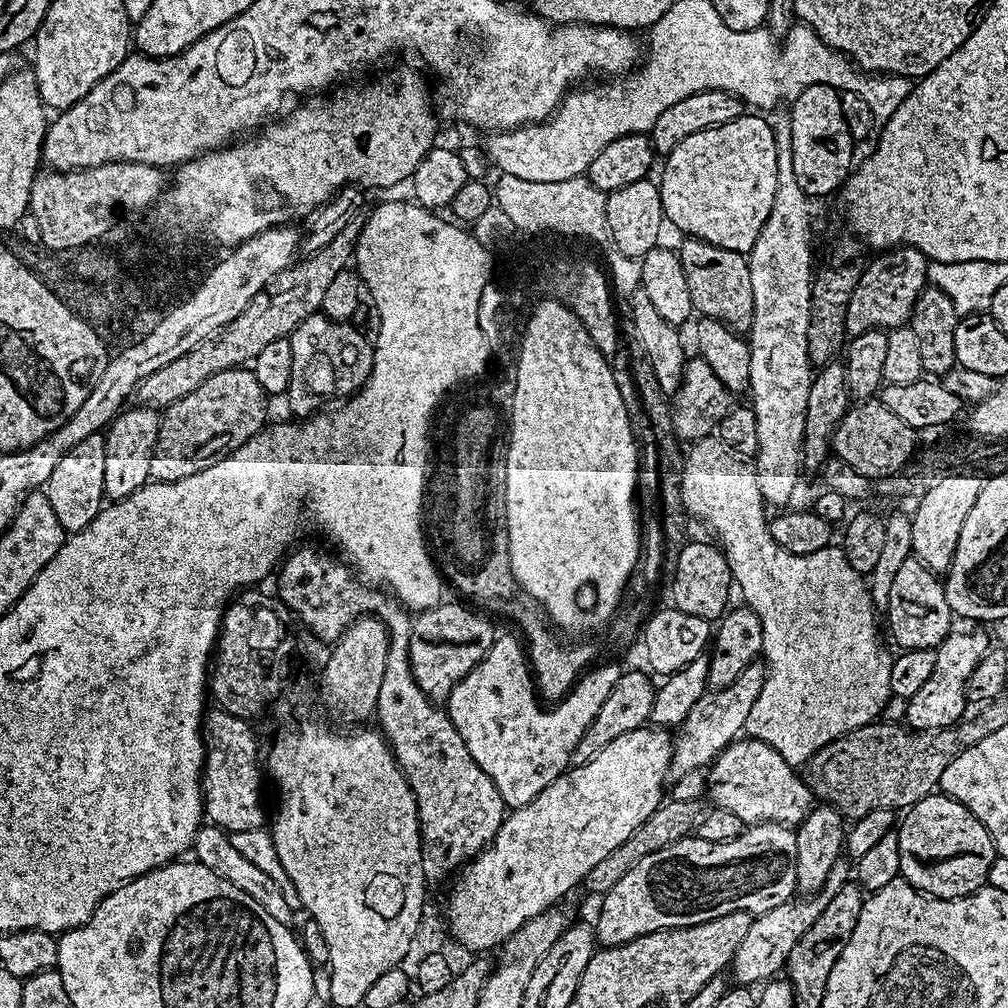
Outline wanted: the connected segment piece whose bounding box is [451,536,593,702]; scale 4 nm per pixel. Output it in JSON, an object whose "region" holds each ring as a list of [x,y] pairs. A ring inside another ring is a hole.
{"region":[[[496,536],[490,540],[490,551],[480,567],[484,569],[484,572],[478,567],[475,570],[456,572],[456,580],[451,583],[451,587],[455,591],[460,591],[465,596],[465,598],[463,597],[465,601],[473,600],[473,602],[468,602],[475,605],[477,609],[483,610],[493,617],[501,616],[502,619],[509,620],[510,623],[520,627],[519,635],[522,637],[522,647],[526,653],[528,667],[532,673],[539,699],[544,702],[563,700],[572,685],[580,679],[583,673],[588,671],[593,663],[591,650],[588,648],[560,648],[560,640],[551,632],[553,629],[546,623],[541,609],[520,591],[519,584],[512,578],[512,567],[508,561],[508,536]]]}

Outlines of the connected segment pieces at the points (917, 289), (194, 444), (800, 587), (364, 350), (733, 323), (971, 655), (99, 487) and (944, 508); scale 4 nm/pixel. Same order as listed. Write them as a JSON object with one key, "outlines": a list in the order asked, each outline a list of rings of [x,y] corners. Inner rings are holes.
{"outlines":[[[[899,247],[891,249],[890,256],[893,260],[889,262],[887,255],[880,254],[877,260],[872,260],[861,271],[858,278],[858,286],[854,286],[854,294],[850,294],[850,306],[846,306],[846,330],[849,337],[858,334],[866,334],[866,330],[891,330],[894,328],[903,328],[911,321],[912,311],[914,310],[914,302],[918,302],[918,294],[922,294],[922,290],[928,284],[927,268],[930,263],[928,257],[921,254],[917,248]]],[[[251,367],[222,370],[222,374],[206,378],[198,390],[163,409],[154,454],[150,458],[151,479],[169,484],[214,466],[263,430],[269,423],[268,403],[270,397],[258,386]]],[[[715,435],[705,436],[704,439],[695,441],[687,449],[684,457],[680,493],[689,517],[696,519],[697,516],[716,535],[714,537],[715,543],[723,551],[728,568],[732,572],[735,587],[738,592],[740,588],[745,602],[748,603],[749,610],[756,615],[756,620],[760,623],[760,644],[764,647],[764,656],[768,659],[768,664],[766,663],[762,694],[758,694],[758,699],[755,700],[754,707],[751,708],[750,715],[746,718],[744,732],[751,739],[766,742],[766,746],[778,750],[778,754],[782,754],[782,758],[786,758],[788,764],[803,766],[808,763],[808,760],[815,752],[822,750],[822,746],[834,742],[845,732],[852,732],[855,728],[861,728],[873,723],[879,717],[876,715],[887,706],[888,700],[890,701],[892,696],[890,670],[888,669],[890,656],[884,653],[884,648],[880,645],[880,636],[876,633],[876,616],[878,616],[878,612],[877,609],[872,607],[872,593],[869,585],[865,581],[863,584],[860,581],[863,580],[861,573],[854,571],[850,566],[850,562],[846,562],[843,547],[829,546],[805,556],[795,556],[783,549],[769,532],[769,521],[766,517],[764,518],[766,505],[762,498],[762,490],[758,490],[758,478],[755,471],[745,461],[734,458],[734,454],[730,454],[730,450],[726,450],[726,446],[722,446],[722,442]]],[[[323,314],[310,316],[292,331],[292,335],[287,337],[290,342],[290,355],[294,357],[294,366],[290,370],[290,382],[286,393],[288,408],[293,412],[293,417],[307,418],[317,411],[319,404],[324,404],[327,400],[332,400],[335,396],[347,398],[360,391],[368,380],[368,375],[372,369],[373,345],[360,328],[355,328],[355,323],[343,320],[331,320]]],[[[681,239],[678,255],[682,264],[682,274],[686,276],[686,287],[690,290],[693,313],[701,317],[722,322],[730,330],[747,334],[754,316],[754,290],[750,287],[750,266],[743,252],[726,250],[722,246],[708,244],[704,240]]],[[[949,632],[947,638],[936,649],[934,670],[930,673],[929,680],[924,683],[922,690],[918,690],[918,694],[914,694],[906,702],[905,708],[908,709],[905,710],[903,719],[907,727],[917,732],[933,732],[957,724],[966,712],[966,686],[970,674],[974,674],[974,666],[978,666],[989,647],[990,641],[980,632]]],[[[90,434],[90,438],[82,438],[74,450],[70,450],[54,466],[54,474],[50,474],[46,485],[46,495],[50,506],[54,506],[54,515],[58,522],[63,526],[65,533],[71,534],[90,526],[94,518],[100,512],[105,503],[104,482],[106,480],[106,446],[104,445],[104,436],[101,434]]],[[[976,474],[947,476],[930,486],[930,490],[915,501],[916,512],[911,513],[914,530],[912,556],[921,560],[931,572],[947,573],[954,558],[954,546],[958,546],[958,534],[962,534],[962,522],[966,522],[966,514],[970,514],[978,499],[981,483],[981,477]]]]}

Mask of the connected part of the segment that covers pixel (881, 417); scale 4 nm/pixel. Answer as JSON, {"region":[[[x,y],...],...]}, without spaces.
{"region":[[[873,398],[853,403],[849,407],[832,435],[832,452],[835,459],[846,462],[846,466],[854,466],[858,474],[875,482],[883,476],[895,476],[907,466],[917,451],[916,436],[917,429],[906,426],[902,418],[890,414],[890,410],[886,410],[879,399]]]}

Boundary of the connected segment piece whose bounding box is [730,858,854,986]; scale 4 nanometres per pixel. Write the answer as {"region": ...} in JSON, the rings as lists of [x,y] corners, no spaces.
{"region":[[[838,859],[818,891],[787,900],[782,906],[774,906],[774,910],[769,912],[759,913],[753,919],[750,930],[746,930],[746,938],[742,938],[742,946],[738,946],[732,959],[730,974],[733,981],[740,986],[754,986],[775,977],[779,968],[781,971],[787,965],[790,950],[798,946],[798,938],[802,938],[802,934],[806,934],[806,930],[814,926],[818,914],[826,910],[830,898],[834,898],[834,894],[838,894],[838,890],[842,890],[842,886],[846,886],[853,876],[853,865],[847,859]]]}

